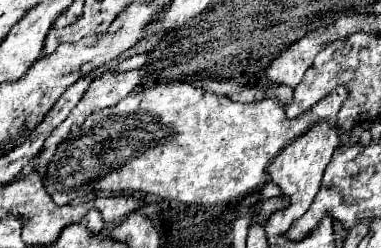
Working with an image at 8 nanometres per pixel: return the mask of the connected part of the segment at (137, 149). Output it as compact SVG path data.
M160 83L142 91L132 91L116 107L92 113L80 127L78 137L58 145L58 151L48 165L46 189L56 205L66 205L76 197L92 191L106 193L150 193L166 201L180 201L188 205L226 205L258 187L262 187L264 171L284 145L300 137L312 125L322 121L334 123L342 103L348 99L348 89L338 87L326 99L316 103L296 119L288 119L278 97L266 97L254 103L238 103L230 97L218 97L206 89L190 83Z

